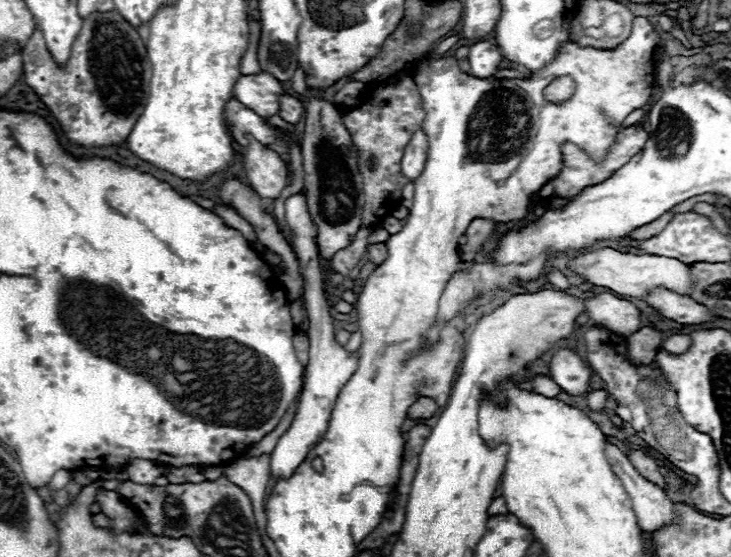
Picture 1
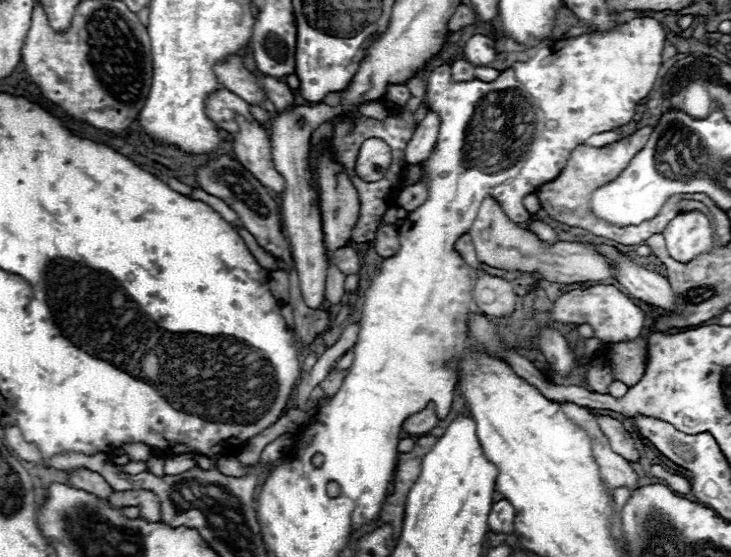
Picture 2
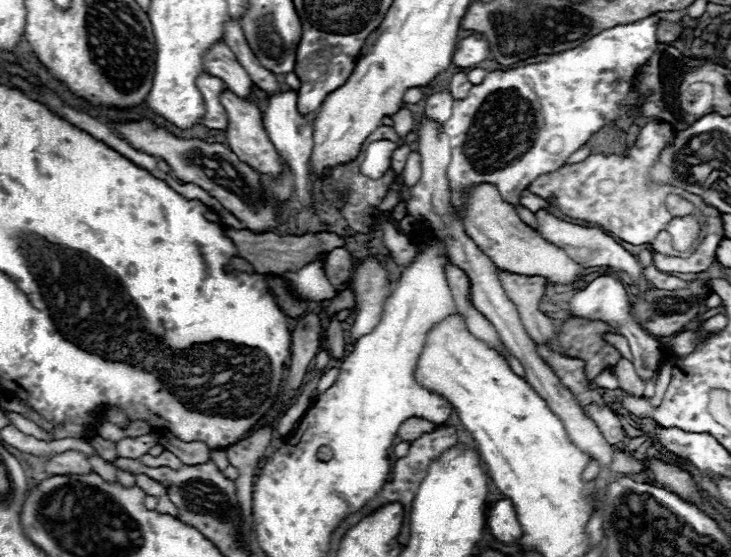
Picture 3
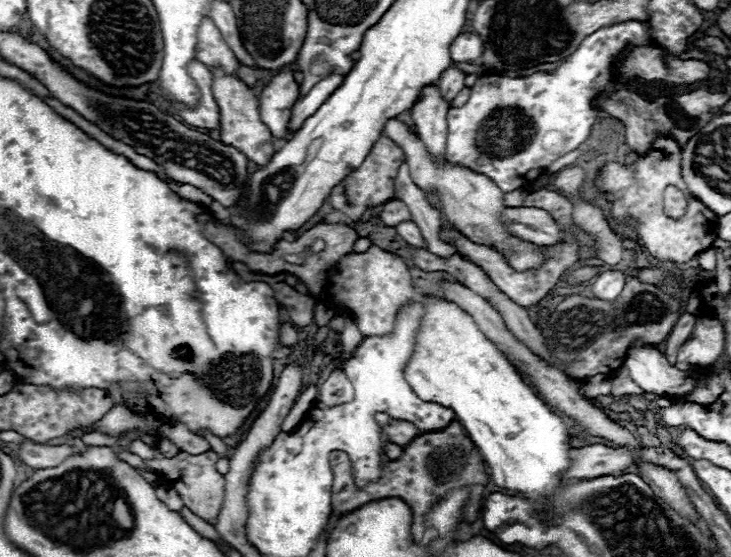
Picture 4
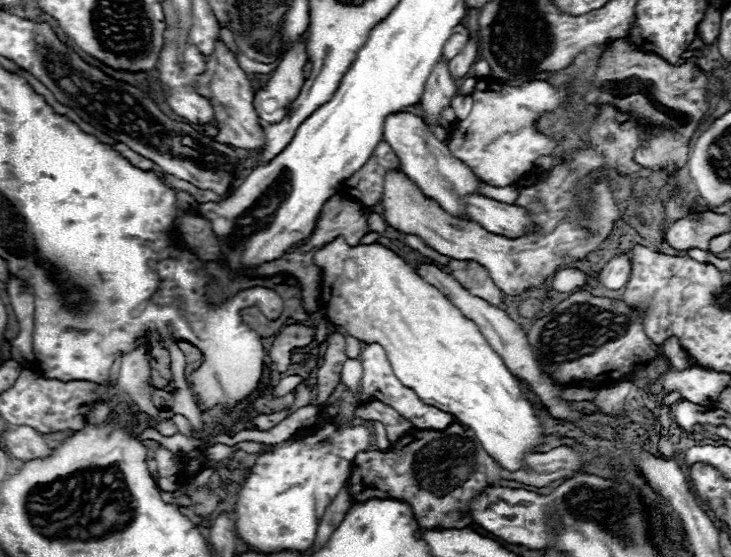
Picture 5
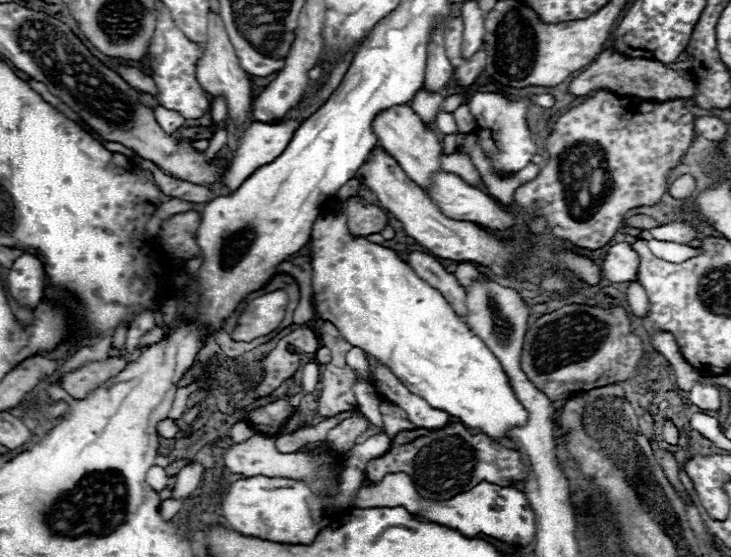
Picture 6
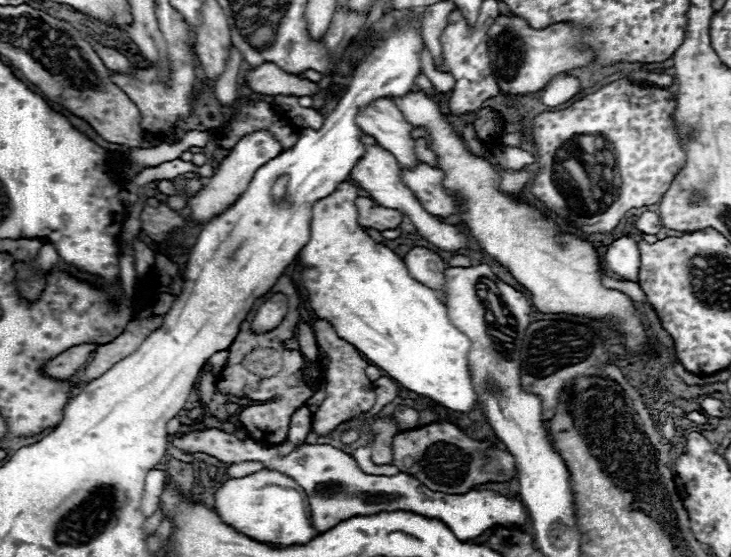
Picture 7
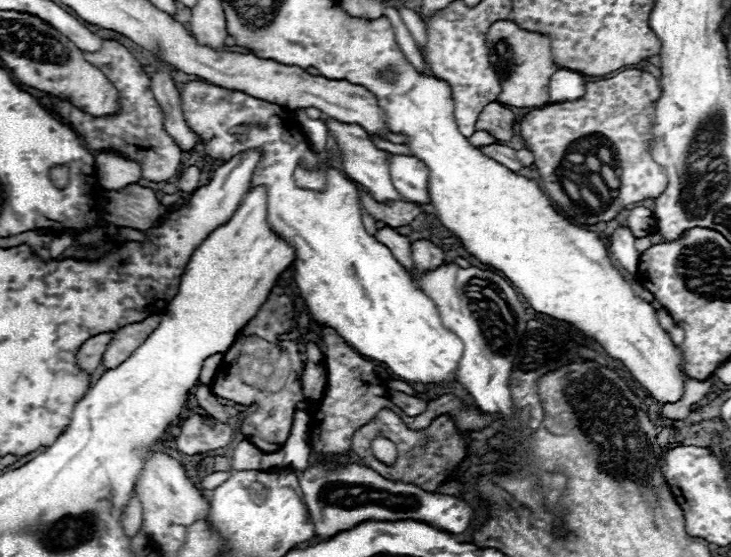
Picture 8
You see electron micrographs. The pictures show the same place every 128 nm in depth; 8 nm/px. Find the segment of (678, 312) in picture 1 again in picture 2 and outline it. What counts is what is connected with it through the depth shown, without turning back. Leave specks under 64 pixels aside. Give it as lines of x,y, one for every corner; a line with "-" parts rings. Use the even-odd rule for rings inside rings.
594,244
594,246
600,250
602,256
606,256
612,262
616,280
624,286
624,290
630,292
632,298
644,300
648,304
654,304
666,310
674,308
676,298
670,290
670,282
664,276
634,264
628,256
618,252
614,246
608,246
608,244

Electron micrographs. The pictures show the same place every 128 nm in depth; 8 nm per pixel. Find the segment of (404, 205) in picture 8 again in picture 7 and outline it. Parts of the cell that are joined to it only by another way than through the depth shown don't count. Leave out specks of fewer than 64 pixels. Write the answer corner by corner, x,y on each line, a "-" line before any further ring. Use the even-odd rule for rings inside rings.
356,198
356,208
358,208
358,222
364,228
374,228
374,230
390,230
400,226
402,222
402,212
394,212
390,208
382,208
370,198

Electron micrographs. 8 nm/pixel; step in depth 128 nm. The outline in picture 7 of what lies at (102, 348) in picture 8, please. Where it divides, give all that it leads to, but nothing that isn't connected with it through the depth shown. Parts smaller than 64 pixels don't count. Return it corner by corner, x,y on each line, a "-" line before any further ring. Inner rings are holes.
88,342
88,344
78,344
68,348
60,356
56,356
50,364
46,364
46,372
62,380
74,378
88,364
90,354
96,350
96,346
98,346
96,342

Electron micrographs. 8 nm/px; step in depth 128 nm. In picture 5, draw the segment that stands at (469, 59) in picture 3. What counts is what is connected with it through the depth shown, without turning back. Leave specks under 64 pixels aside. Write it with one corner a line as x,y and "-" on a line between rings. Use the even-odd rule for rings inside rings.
458,24
458,28
454,28
454,34
450,36
450,40
444,44
444,52
442,52
444,58
454,58
468,42
468,36
470,36
470,32

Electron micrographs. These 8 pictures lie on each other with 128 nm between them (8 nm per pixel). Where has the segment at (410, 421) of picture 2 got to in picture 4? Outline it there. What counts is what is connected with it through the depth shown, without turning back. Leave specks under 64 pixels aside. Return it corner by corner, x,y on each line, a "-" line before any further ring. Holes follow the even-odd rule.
378,412
376,414
378,424
382,424
382,432
388,438
388,442
394,442
398,446
406,446
410,440
414,440
414,436
420,434
420,430
406,420
392,420
390,416

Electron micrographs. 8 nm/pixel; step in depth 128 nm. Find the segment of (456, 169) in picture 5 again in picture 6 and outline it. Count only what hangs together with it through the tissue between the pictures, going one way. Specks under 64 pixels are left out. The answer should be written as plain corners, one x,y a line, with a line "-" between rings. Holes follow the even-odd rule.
410,106
388,108
386,112
380,112
378,120
374,120
374,132
378,136
378,144
402,166
408,178
414,180
418,186
428,186
430,174
442,170
438,164
438,156
442,154
440,140
434,132
424,128
422,120
418,118
418,114
414,114

